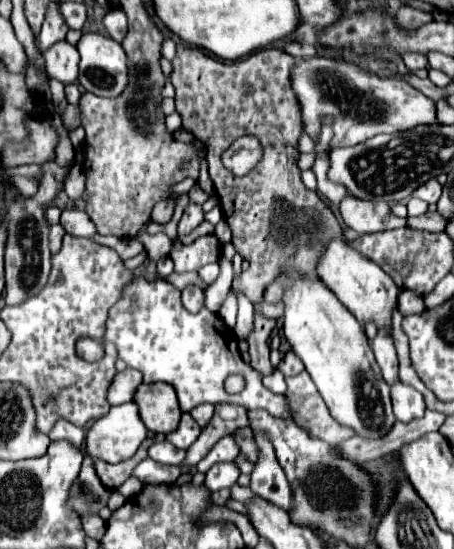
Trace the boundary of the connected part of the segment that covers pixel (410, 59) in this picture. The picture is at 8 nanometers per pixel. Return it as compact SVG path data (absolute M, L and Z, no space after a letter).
M406 53L406 55L402 55L402 59L404 59L404 63L406 63L406 67L408 67L410 71L414 71L414 69L424 69L424 67L428 65L426 55L422 55L422 53Z

